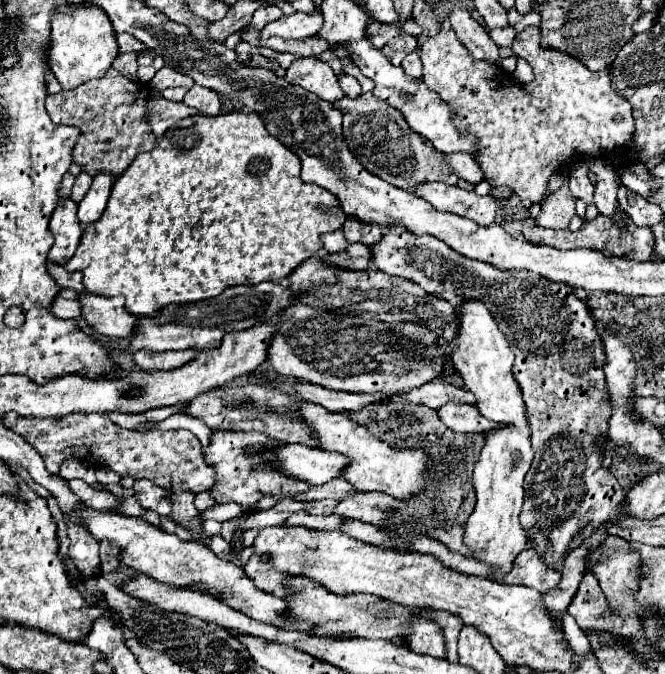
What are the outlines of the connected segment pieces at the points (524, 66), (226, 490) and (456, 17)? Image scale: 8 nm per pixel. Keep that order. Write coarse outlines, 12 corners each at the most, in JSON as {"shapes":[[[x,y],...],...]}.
{"shapes":[[[517,58],[513,78],[519,84],[533,82],[533,70],[523,60]],[[213,430],[203,452],[215,466],[213,498],[251,512],[263,494],[309,484],[255,470],[245,450],[279,444],[259,432]],[[467,10],[451,28],[473,58],[501,66],[499,46]]]}

